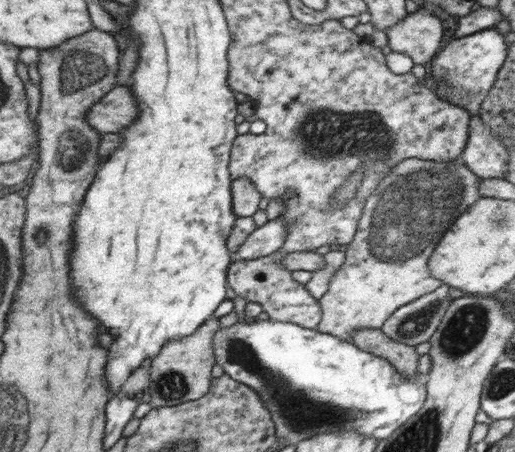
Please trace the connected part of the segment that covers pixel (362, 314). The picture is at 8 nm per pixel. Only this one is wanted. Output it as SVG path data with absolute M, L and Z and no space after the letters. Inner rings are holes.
M409 158L380 179L378 190L361 208L354 239L343 251L343 263L334 271L328 289L319 299L322 303L322 320L318 333L348 341L354 332L380 329L397 308L436 291L442 282L435 279L427 267L430 253L441 242L446 230L450 230L452 220L480 199L478 180L460 158L448 163Z

